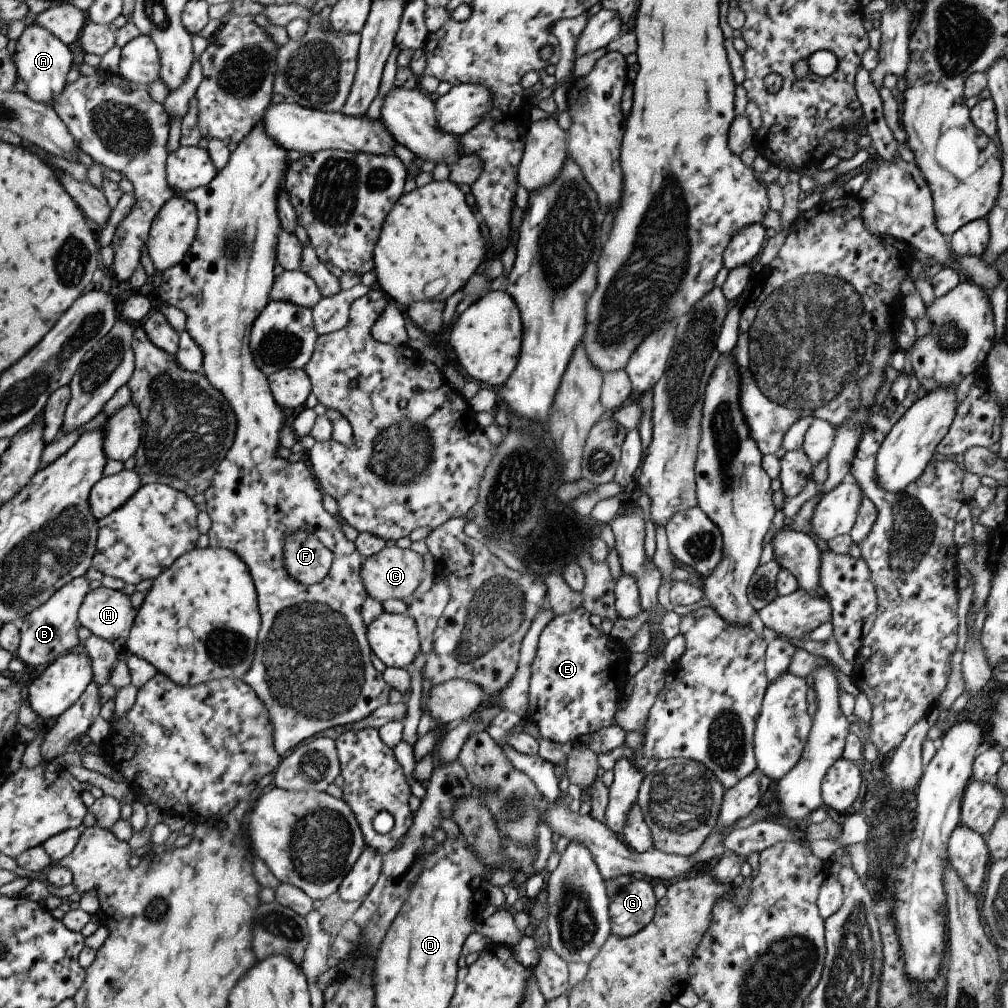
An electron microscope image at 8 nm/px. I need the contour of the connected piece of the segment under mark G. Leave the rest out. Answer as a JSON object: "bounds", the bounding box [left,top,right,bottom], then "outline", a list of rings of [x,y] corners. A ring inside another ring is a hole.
{"bounds":[606,875,657,938],"outline":[[[622,875],[606,881],[610,899],[611,934],[624,938],[640,932],[652,919],[657,905],[651,882]]]}

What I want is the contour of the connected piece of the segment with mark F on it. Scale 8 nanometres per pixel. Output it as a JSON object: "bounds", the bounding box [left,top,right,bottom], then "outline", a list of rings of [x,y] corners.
{"bounds":[282,531,334,585],"outline":[[[307,531],[287,537],[282,556],[288,574],[305,585],[319,583],[329,573],[334,558],[324,541]]]}

